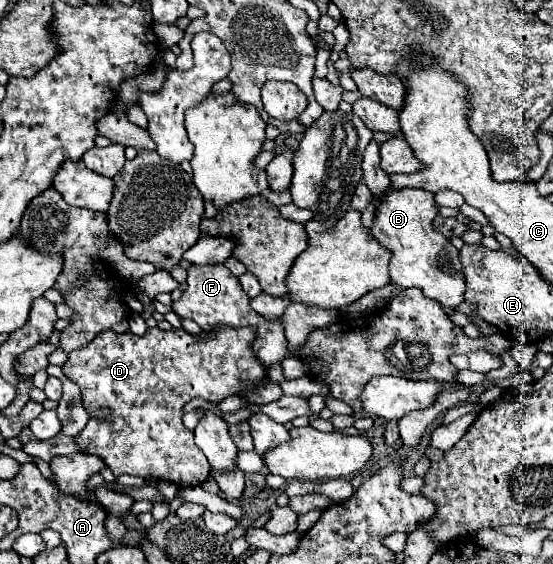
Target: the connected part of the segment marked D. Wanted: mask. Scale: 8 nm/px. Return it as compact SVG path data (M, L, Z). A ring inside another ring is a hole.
M149 328L143 336L135 336L131 332L97 334L83 348L69 352L67 362L61 366L63 374L79 386L83 408L89 414L89 422L75 436L75 442L81 446L83 452L101 456L115 476L151 476L157 480L167 480L179 488L201 486L209 478L211 466L203 452L193 444L193 432L187 430L181 422L183 406L193 398L203 398L217 404L225 396L237 394L241 380L257 384L267 376L267 372L263 372L263 364L259 364L259 360L255 360L251 352L253 332L255 328L219 328L211 334L201 332L199 336L193 336L185 330L163 332L159 328ZM103 408L111 412L109 418L95 418L95 414Z

